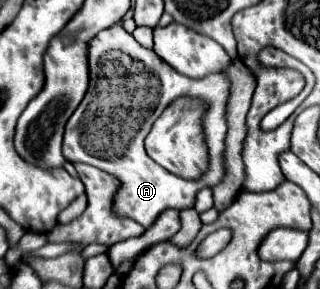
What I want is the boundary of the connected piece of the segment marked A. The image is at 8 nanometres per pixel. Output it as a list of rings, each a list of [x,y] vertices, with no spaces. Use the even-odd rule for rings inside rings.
[[[114,24],[98,32],[88,42],[88,68],[90,86],[66,124],[64,134],[64,156],[68,162],[86,162],[96,166],[120,180],[112,210],[120,216],[132,218],[144,228],[152,226],[160,212],[174,208],[184,210],[194,206],[194,196],[200,188],[216,186],[224,176],[222,152],[226,136],[226,100],[228,100],[228,78],[224,74],[210,74],[206,78],[188,78],[164,64],[160,56],[144,48],[122,24]],[[176,96],[200,96],[208,100],[208,112],[204,112],[204,136],[208,146],[208,170],[198,180],[182,180],[172,176],[166,168],[156,164],[144,148],[144,138],[152,130],[156,116],[168,108]]]

